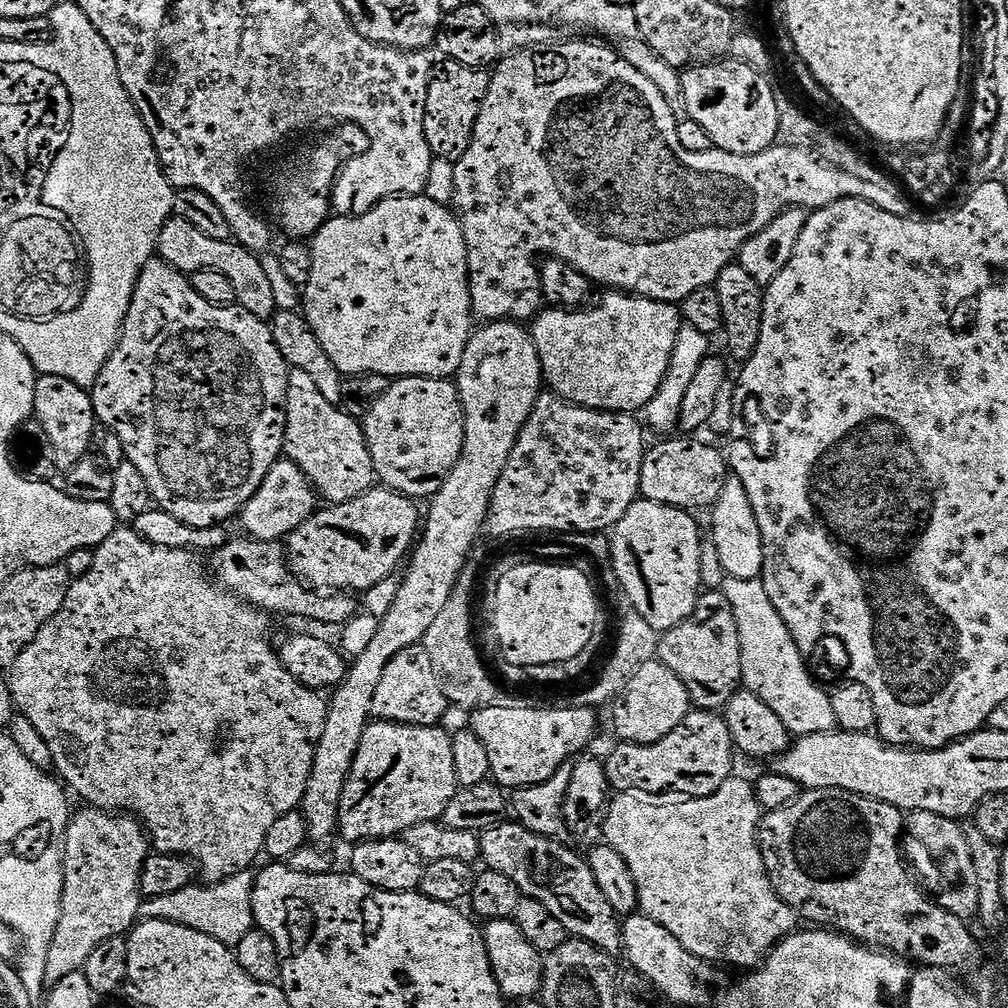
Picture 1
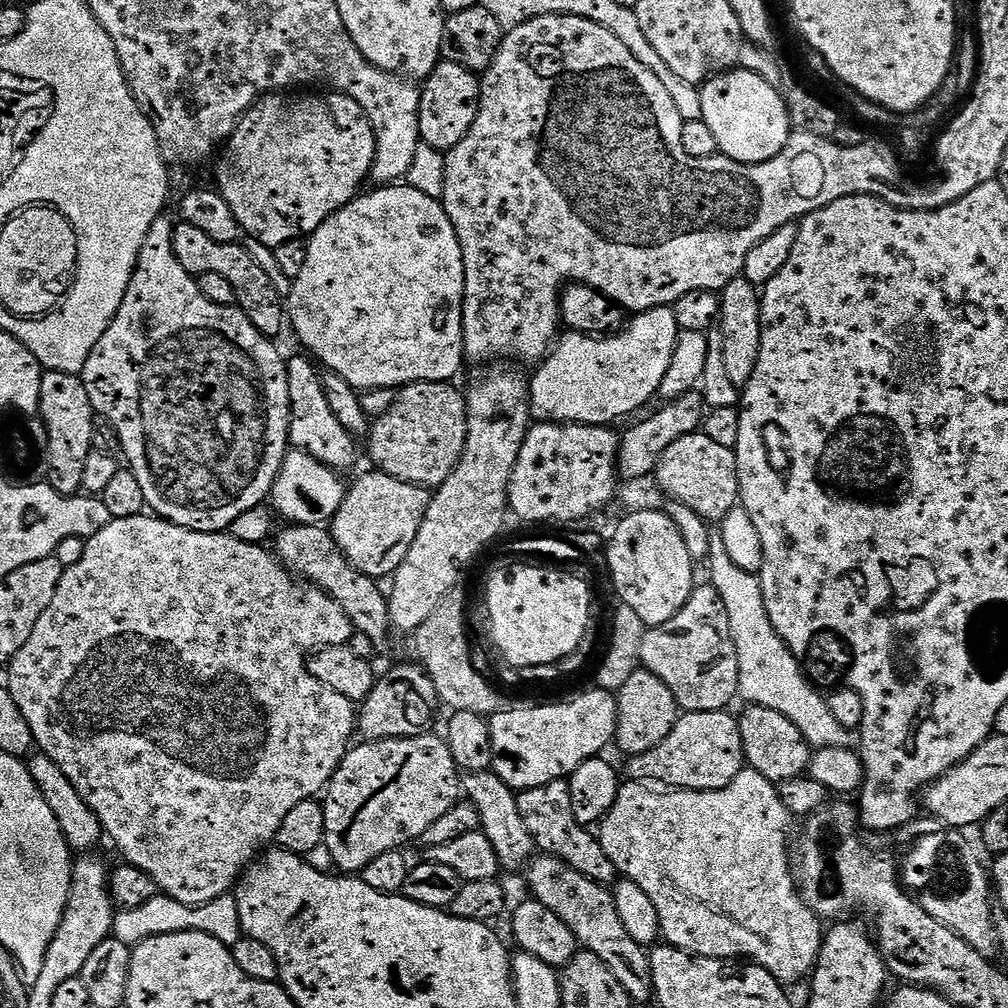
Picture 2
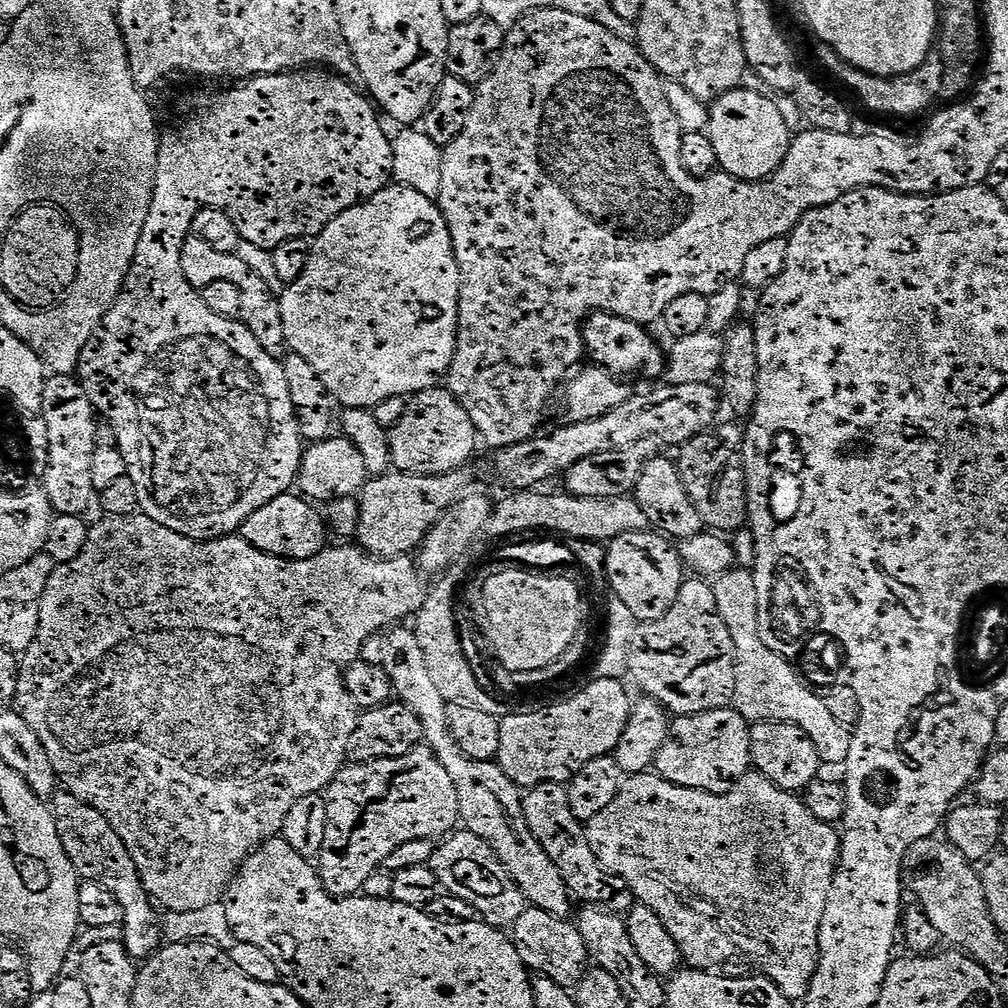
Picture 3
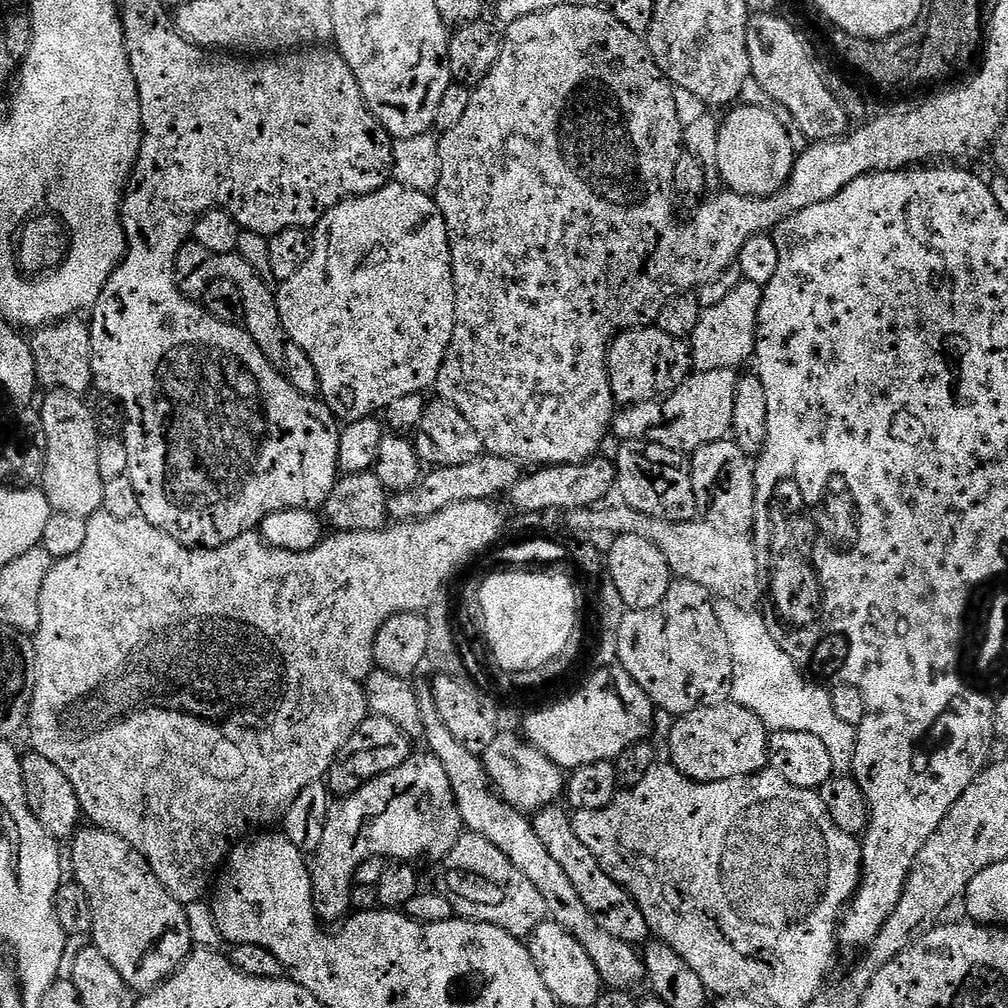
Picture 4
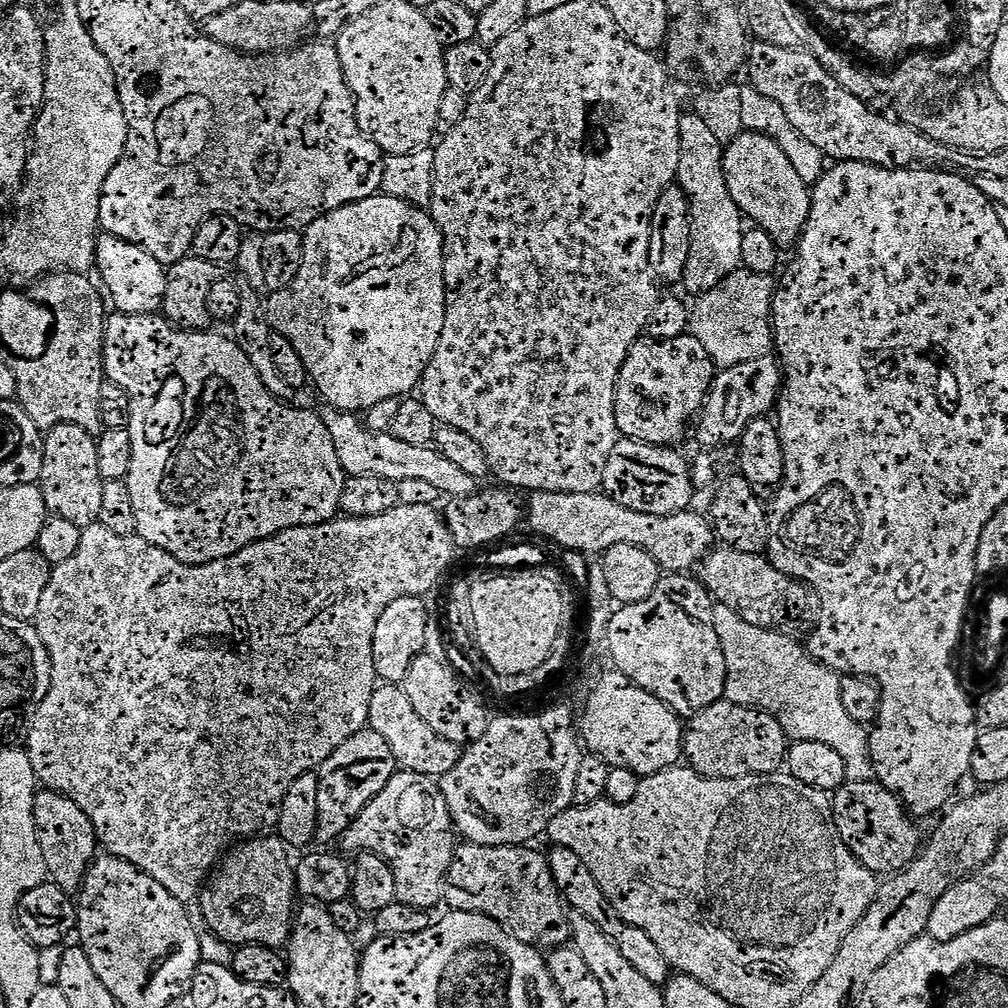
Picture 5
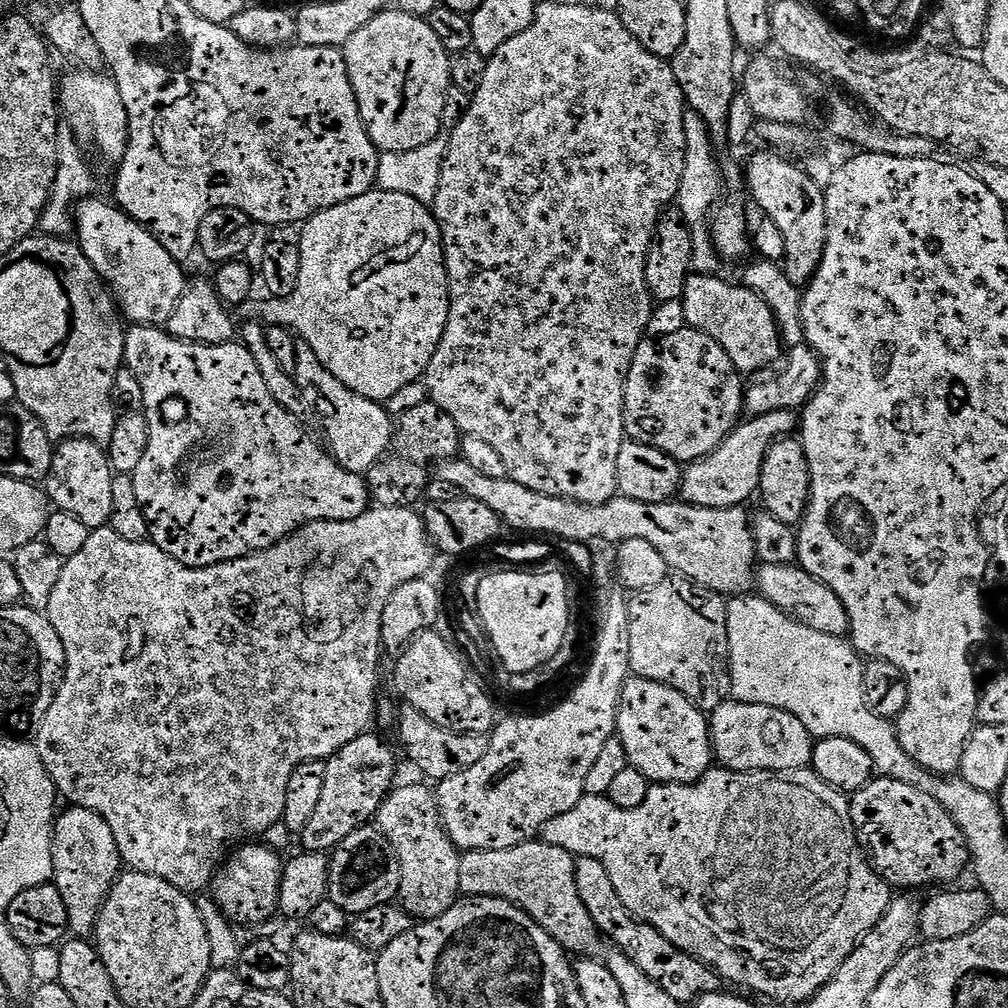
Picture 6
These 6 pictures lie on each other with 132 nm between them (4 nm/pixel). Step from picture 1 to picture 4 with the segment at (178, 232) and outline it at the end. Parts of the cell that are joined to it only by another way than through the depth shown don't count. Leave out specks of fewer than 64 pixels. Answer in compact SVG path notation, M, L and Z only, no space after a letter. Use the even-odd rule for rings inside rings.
M194 242L183 244L176 255L176 263L174 265L176 273L176 287L180 289L180 293L189 300L196 302L203 297L204 292L210 286L212 280L218 278L230 278L230 282L234 282L234 286L241 291L243 302L243 327L250 334L254 342L258 340L258 328L260 324L264 324L264 340L268 340L268 332L276 332L276 319L280 317L278 314L278 306L276 305L276 292L273 286L267 285L266 282L255 272L254 267L250 263L244 261L236 252L230 254L210 254L210 250L206 250L203 246L198 246ZM248 284L252 284L252 296L248 296L242 288L248 288Z

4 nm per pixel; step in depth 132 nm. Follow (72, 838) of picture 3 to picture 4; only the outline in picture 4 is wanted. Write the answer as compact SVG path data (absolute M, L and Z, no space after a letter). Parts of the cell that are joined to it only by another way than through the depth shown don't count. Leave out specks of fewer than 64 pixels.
M88 826L76 833L70 847L72 868L76 871L77 882L80 883L79 891L82 896L84 891L84 896L88 899L88 912L92 915L91 947L97 948L106 958L106 962L114 966L122 982L126 982L133 993L147 994L156 991L165 980L176 975L176 971L194 951L187 907L178 903L166 890L166 886L158 882L148 861L142 858L142 854L138 854L138 850L134 850L134 846L130 846L130 842L101 828Z

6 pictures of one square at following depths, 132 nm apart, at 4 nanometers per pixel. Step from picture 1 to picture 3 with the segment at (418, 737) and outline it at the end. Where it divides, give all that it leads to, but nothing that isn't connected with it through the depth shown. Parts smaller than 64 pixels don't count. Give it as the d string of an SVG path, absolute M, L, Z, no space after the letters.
M427 746L398 758L371 760L369 764L349 763L328 783L323 798L326 802L326 842L322 842L318 871L321 884L329 890L363 889L366 878L377 872L398 846L406 846L406 842L415 840L447 837L460 824L458 790L454 790L454 782L450 774L446 774L446 766L442 766Z

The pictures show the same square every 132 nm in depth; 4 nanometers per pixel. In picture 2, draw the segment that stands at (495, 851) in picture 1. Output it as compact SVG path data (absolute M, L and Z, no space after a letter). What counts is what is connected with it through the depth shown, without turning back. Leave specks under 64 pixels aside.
M547 854L533 855L527 865L528 884L532 887L531 895L542 906L554 910L566 926L576 935L577 945L587 951L598 954L606 966L610 966L610 974L622 982L628 997L633 1002L651 1001L654 996L652 987L652 971L648 962L649 953L645 945L634 942L630 934L626 934L626 926L618 918L618 910L614 906L611 891L605 885L586 878L586 874L578 874L574 866L562 862L562 858Z

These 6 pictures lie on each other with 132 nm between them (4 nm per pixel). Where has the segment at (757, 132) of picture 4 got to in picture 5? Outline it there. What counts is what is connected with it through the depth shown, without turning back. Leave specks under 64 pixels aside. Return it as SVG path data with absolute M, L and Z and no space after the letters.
M743 131L724 149L726 186L743 215L758 228L765 228L781 249L788 250L799 241L812 209L810 185L798 176L789 158L770 137Z

